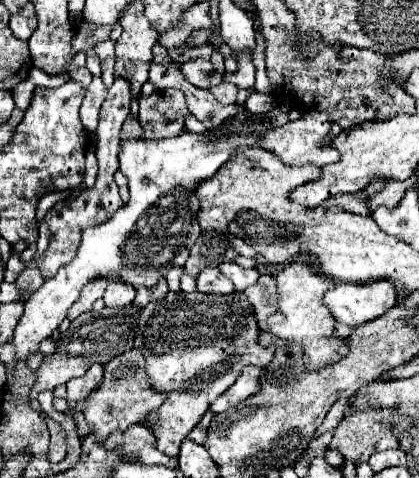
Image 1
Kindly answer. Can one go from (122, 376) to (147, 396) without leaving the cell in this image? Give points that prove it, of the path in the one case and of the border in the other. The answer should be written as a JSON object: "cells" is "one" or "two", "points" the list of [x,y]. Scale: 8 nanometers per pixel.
{"cells":"one","points":[[138,390]]}

